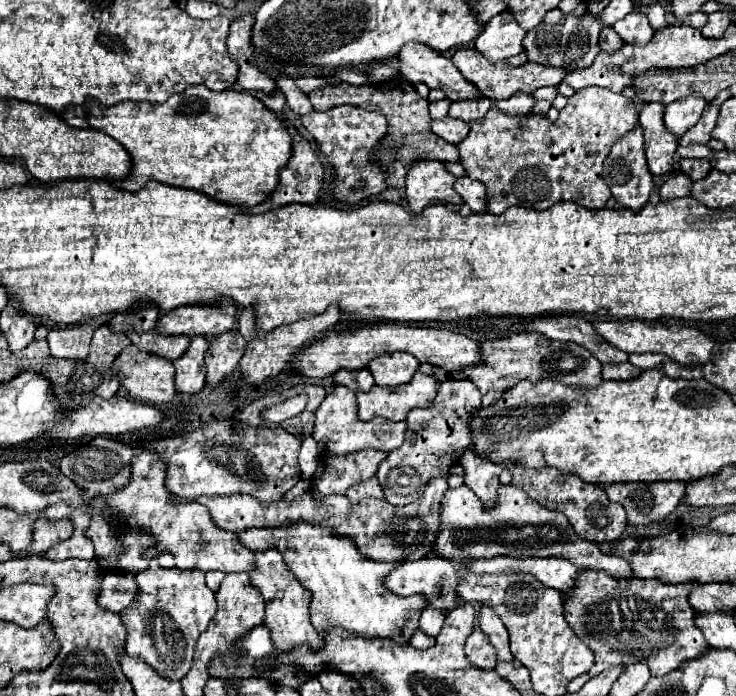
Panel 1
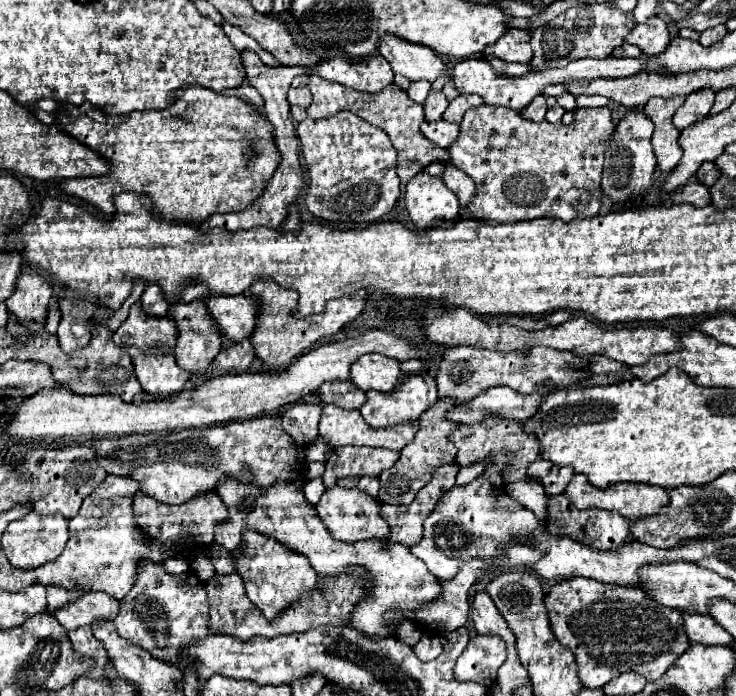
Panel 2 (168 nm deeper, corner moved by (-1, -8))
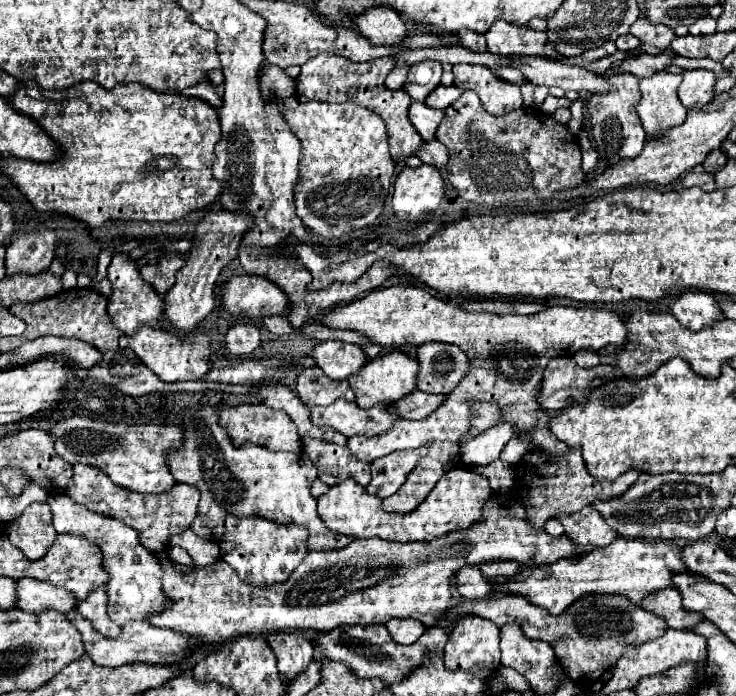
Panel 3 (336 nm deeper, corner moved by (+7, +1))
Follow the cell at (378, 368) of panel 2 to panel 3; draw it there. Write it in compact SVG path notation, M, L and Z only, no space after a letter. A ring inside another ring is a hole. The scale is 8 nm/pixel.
M344 341L318 343L310 351L310 357L330 379L348 379L348 375L358 371L368 359L358 345Z

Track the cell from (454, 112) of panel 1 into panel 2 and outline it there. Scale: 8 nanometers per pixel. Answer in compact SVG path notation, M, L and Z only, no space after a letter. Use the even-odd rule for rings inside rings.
M460 94L460 96L456 96L456 98L448 104L448 108L446 108L446 112L444 112L442 118L444 118L446 122L460 122L466 110L478 108L482 102L484 102L484 100L480 100L480 96Z

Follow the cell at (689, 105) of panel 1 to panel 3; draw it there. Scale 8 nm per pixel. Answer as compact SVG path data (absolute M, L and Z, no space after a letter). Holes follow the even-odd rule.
M706 69L684 71L684 79L678 87L678 97L684 103L684 107L702 109L714 97L714 83L716 77L712 71Z

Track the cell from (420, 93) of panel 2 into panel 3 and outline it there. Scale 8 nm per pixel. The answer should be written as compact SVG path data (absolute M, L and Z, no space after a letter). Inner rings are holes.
M394 67L394 69L388 73L384 85L386 85L388 89L392 89L392 91L394 91L394 89L402 89L404 79L408 77L408 69L410 69L410 67Z

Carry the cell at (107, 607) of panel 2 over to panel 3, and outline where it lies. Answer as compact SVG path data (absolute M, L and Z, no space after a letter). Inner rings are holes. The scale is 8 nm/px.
M30 581L30 597L16 597L16 607L28 613L44 613L50 609L68 613L74 609L74 597L50 583Z

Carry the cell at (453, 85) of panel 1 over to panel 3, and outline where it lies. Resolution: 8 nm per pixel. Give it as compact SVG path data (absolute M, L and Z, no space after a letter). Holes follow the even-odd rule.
M376 5L372 9L368 7L354 19L354 23L372 45L398 45L408 33L400 15L386 5Z

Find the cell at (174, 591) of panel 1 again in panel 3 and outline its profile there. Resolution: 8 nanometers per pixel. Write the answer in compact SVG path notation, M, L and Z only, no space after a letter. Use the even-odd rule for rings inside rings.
M52 493L48 497L48 505L52 507L54 529L58 533L82 535L82 537L88 537L90 543L100 547L102 567L110 575L110 581L106 585L108 617L114 623L124 625L128 621L148 621L154 613L158 613L170 605L168 599L164 599L164 593L160 587L164 567L160 565L160 561L156 559L156 555L152 551L148 551L146 547L142 547L138 543L138 535L136 535L136 531L132 531L132 527L128 527L126 523L120 523L118 519L112 519L108 515L92 513L86 505L74 503L64 493Z

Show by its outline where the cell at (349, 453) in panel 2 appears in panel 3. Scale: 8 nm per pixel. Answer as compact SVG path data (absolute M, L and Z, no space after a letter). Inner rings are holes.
M394 285L378 289L366 297L330 309L320 319L330 329L350 329L370 339L376 345L422 345L426 341L452 343L460 347L472 361L472 369L458 383L456 391L448 395L448 401L440 405L428 419L408 421L398 419L384 435L366 437L356 435L348 439L348 449L360 461L372 463L392 451L416 449L430 441L462 439L470 431L472 411L468 401L496 401L502 407L502 421L516 423L516 433L530 431L538 419L540 403L536 403L536 391L540 391L540 379L550 359L562 355L574 355L579 349L589 347L594 351L608 343L618 347L626 341L626 325L612 311L598 309L574 309L574 307L550 307L534 315L494 315L494 313L468 313L458 303L442 301L430 295L422 287ZM520 375L520 381L508 377Z

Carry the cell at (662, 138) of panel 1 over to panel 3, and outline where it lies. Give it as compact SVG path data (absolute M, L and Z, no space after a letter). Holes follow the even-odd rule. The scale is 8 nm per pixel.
M660 71L640 81L642 97L636 103L636 111L640 115L642 127L648 133L648 137L660 135L660 131L684 123L686 107L680 103L676 93L680 81L682 75L666 71Z

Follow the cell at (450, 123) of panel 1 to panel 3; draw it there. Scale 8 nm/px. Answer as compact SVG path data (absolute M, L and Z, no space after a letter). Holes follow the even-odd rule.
M412 101L412 105L410 105L410 121L424 141L434 139L436 127L440 125L442 117L444 117L444 111L430 109L422 101Z

